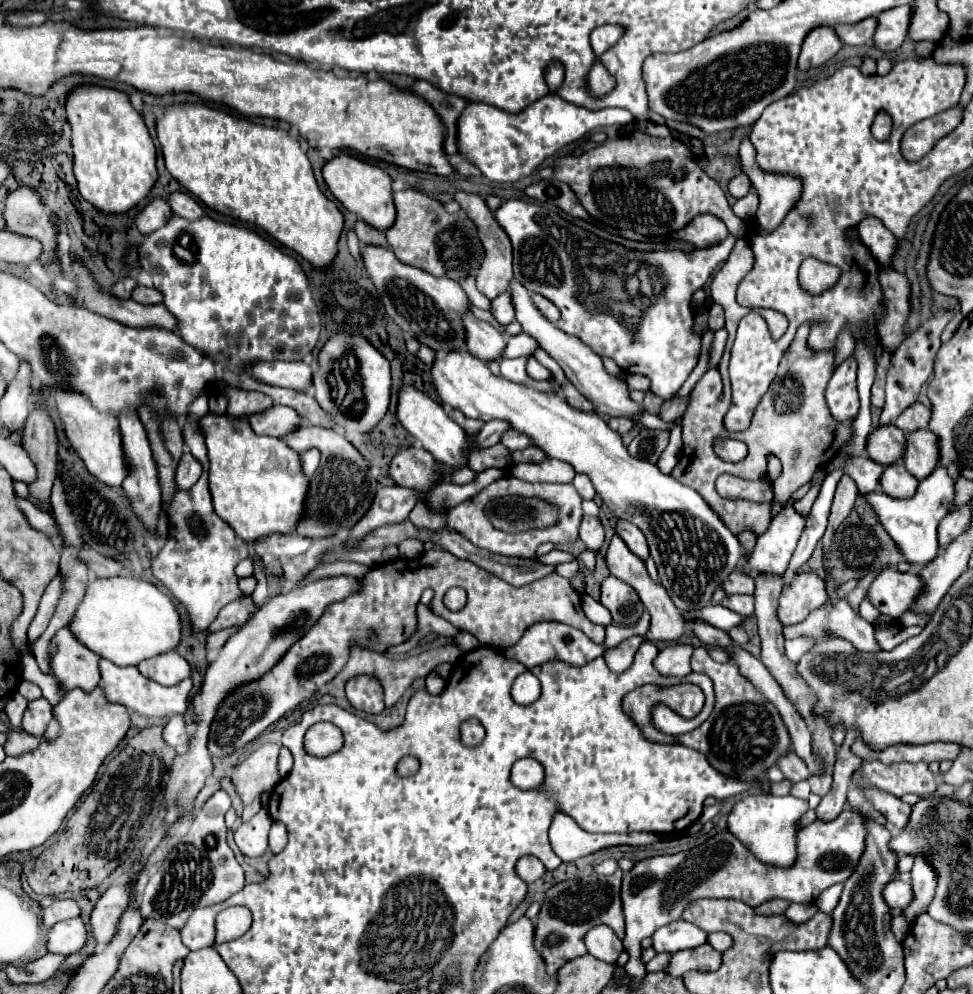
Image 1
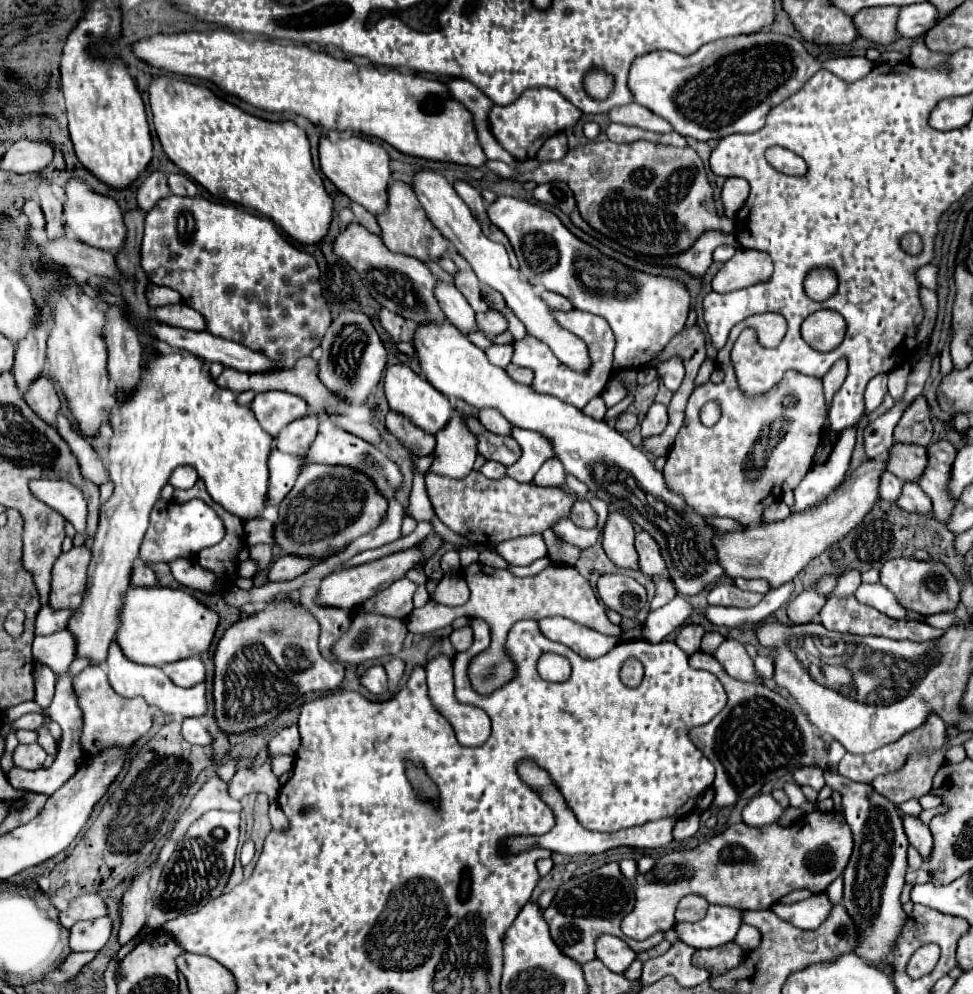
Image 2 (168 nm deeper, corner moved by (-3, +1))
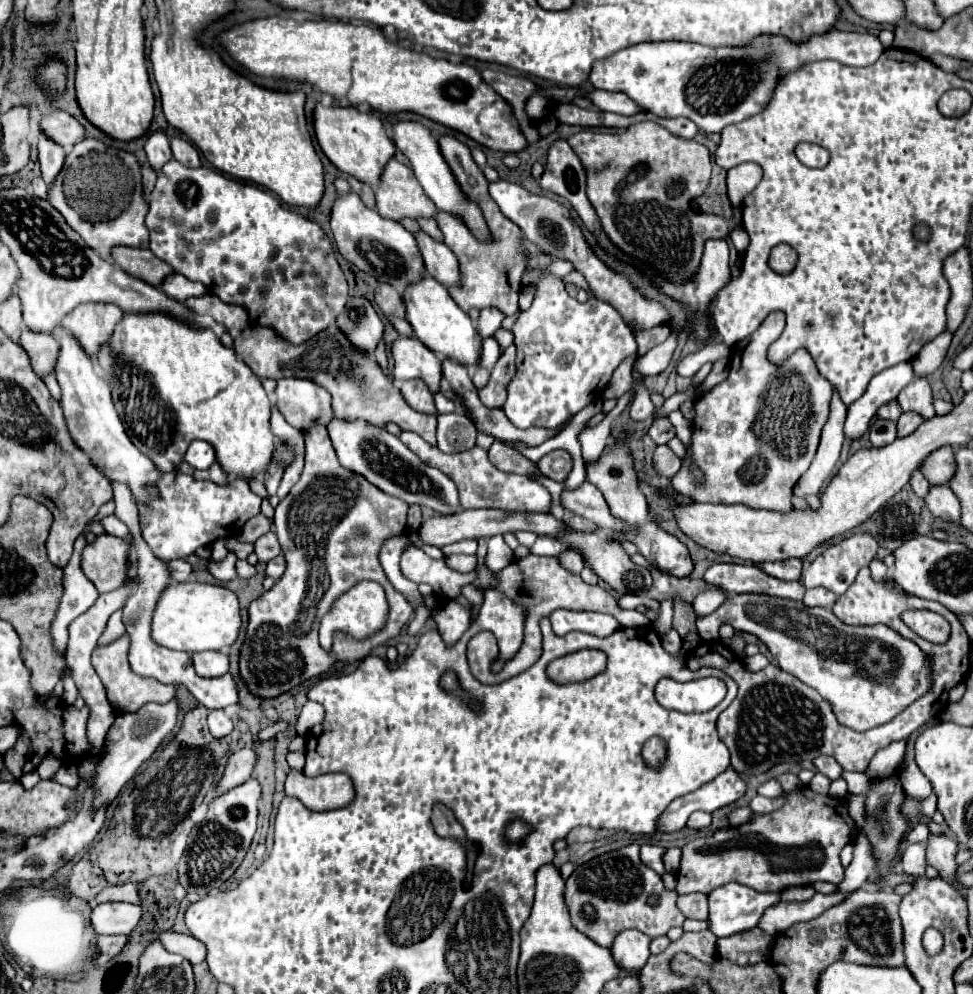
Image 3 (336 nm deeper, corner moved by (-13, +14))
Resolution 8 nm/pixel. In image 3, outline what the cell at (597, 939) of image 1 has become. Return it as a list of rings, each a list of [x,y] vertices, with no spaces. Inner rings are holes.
[[[623,930],[615,938],[615,942],[611,946],[611,954],[621,968],[631,970],[631,972],[639,972],[645,966],[647,958],[651,956],[649,944],[651,944],[651,938],[645,936],[643,932]]]

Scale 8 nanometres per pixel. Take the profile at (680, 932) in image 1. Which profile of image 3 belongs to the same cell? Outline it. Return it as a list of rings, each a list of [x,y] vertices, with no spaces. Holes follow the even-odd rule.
[[[737,882],[719,886],[709,894],[709,930],[717,938],[729,936],[729,932],[751,930],[757,926],[765,908],[777,902],[777,892],[757,892]]]

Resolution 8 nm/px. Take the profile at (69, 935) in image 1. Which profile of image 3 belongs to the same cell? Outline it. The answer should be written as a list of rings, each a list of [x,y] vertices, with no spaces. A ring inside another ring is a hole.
[[[105,902],[93,908],[91,926],[97,934],[129,934],[141,918],[141,906]]]

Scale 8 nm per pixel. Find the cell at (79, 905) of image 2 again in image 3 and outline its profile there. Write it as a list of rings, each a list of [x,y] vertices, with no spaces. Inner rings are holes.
[[[135,884],[107,886],[105,890],[101,890],[95,896],[95,902],[93,904],[101,904],[101,902],[131,902],[131,904],[139,904],[137,888],[135,888]]]

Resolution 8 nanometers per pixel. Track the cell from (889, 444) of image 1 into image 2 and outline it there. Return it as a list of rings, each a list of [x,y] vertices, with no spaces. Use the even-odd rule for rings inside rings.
[[[895,443],[889,459],[887,459],[887,471],[903,479],[905,483],[919,481],[919,475],[927,469],[927,447],[919,445],[903,445]]]

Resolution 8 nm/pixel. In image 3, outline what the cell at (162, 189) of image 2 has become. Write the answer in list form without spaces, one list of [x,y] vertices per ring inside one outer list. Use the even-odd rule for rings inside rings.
[[[153,132],[147,136],[147,142],[145,142],[145,152],[147,152],[147,160],[149,160],[149,166],[155,170],[155,172],[161,172],[161,168],[171,162],[173,154],[171,154],[171,146],[169,146],[169,140],[163,132]]]

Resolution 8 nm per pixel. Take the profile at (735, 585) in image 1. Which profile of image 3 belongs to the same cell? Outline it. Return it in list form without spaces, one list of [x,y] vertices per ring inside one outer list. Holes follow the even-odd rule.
[[[793,558],[793,560],[783,560],[783,562],[763,562],[763,564],[757,564],[757,568],[779,580],[799,580],[803,562]]]

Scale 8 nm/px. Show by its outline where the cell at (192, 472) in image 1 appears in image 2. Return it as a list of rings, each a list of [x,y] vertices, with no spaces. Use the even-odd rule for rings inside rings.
[[[181,465],[181,467],[177,467],[177,469],[171,473],[169,483],[171,483],[175,489],[189,489],[189,487],[195,485],[197,479],[199,479],[199,475],[197,475],[197,471],[195,471],[193,467]]]

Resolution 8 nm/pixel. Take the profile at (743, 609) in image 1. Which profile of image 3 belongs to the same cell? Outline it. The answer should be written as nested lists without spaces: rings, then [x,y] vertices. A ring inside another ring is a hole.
[[[713,564],[705,572],[705,582],[727,590],[729,594],[767,594],[777,598],[801,600],[805,588],[799,582],[783,582],[757,570],[753,564]]]

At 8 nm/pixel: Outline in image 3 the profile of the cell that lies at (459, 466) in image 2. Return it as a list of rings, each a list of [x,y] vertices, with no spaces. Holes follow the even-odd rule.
[[[435,394],[435,406],[437,406],[439,414],[451,414],[451,412],[457,410],[457,408],[455,408],[455,402],[449,400],[449,398],[443,396],[443,394]]]

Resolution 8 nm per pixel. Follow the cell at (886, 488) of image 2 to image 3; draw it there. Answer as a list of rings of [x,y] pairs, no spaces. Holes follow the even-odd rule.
[[[915,470],[913,474],[911,474],[911,480],[909,480],[909,486],[913,488],[913,492],[915,494],[919,494],[921,498],[927,494],[927,490],[929,490],[929,482],[923,478],[923,474],[919,472],[919,470]]]

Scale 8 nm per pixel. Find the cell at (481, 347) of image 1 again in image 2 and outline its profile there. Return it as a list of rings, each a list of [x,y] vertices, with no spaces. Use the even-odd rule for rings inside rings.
[[[437,279],[437,283],[435,283],[435,295],[439,299],[439,305],[443,307],[445,317],[451,319],[451,323],[463,335],[467,335],[469,331],[477,331],[475,311],[469,307],[469,303],[465,301],[465,297],[457,291],[457,287],[453,283],[445,283],[445,281]]]

